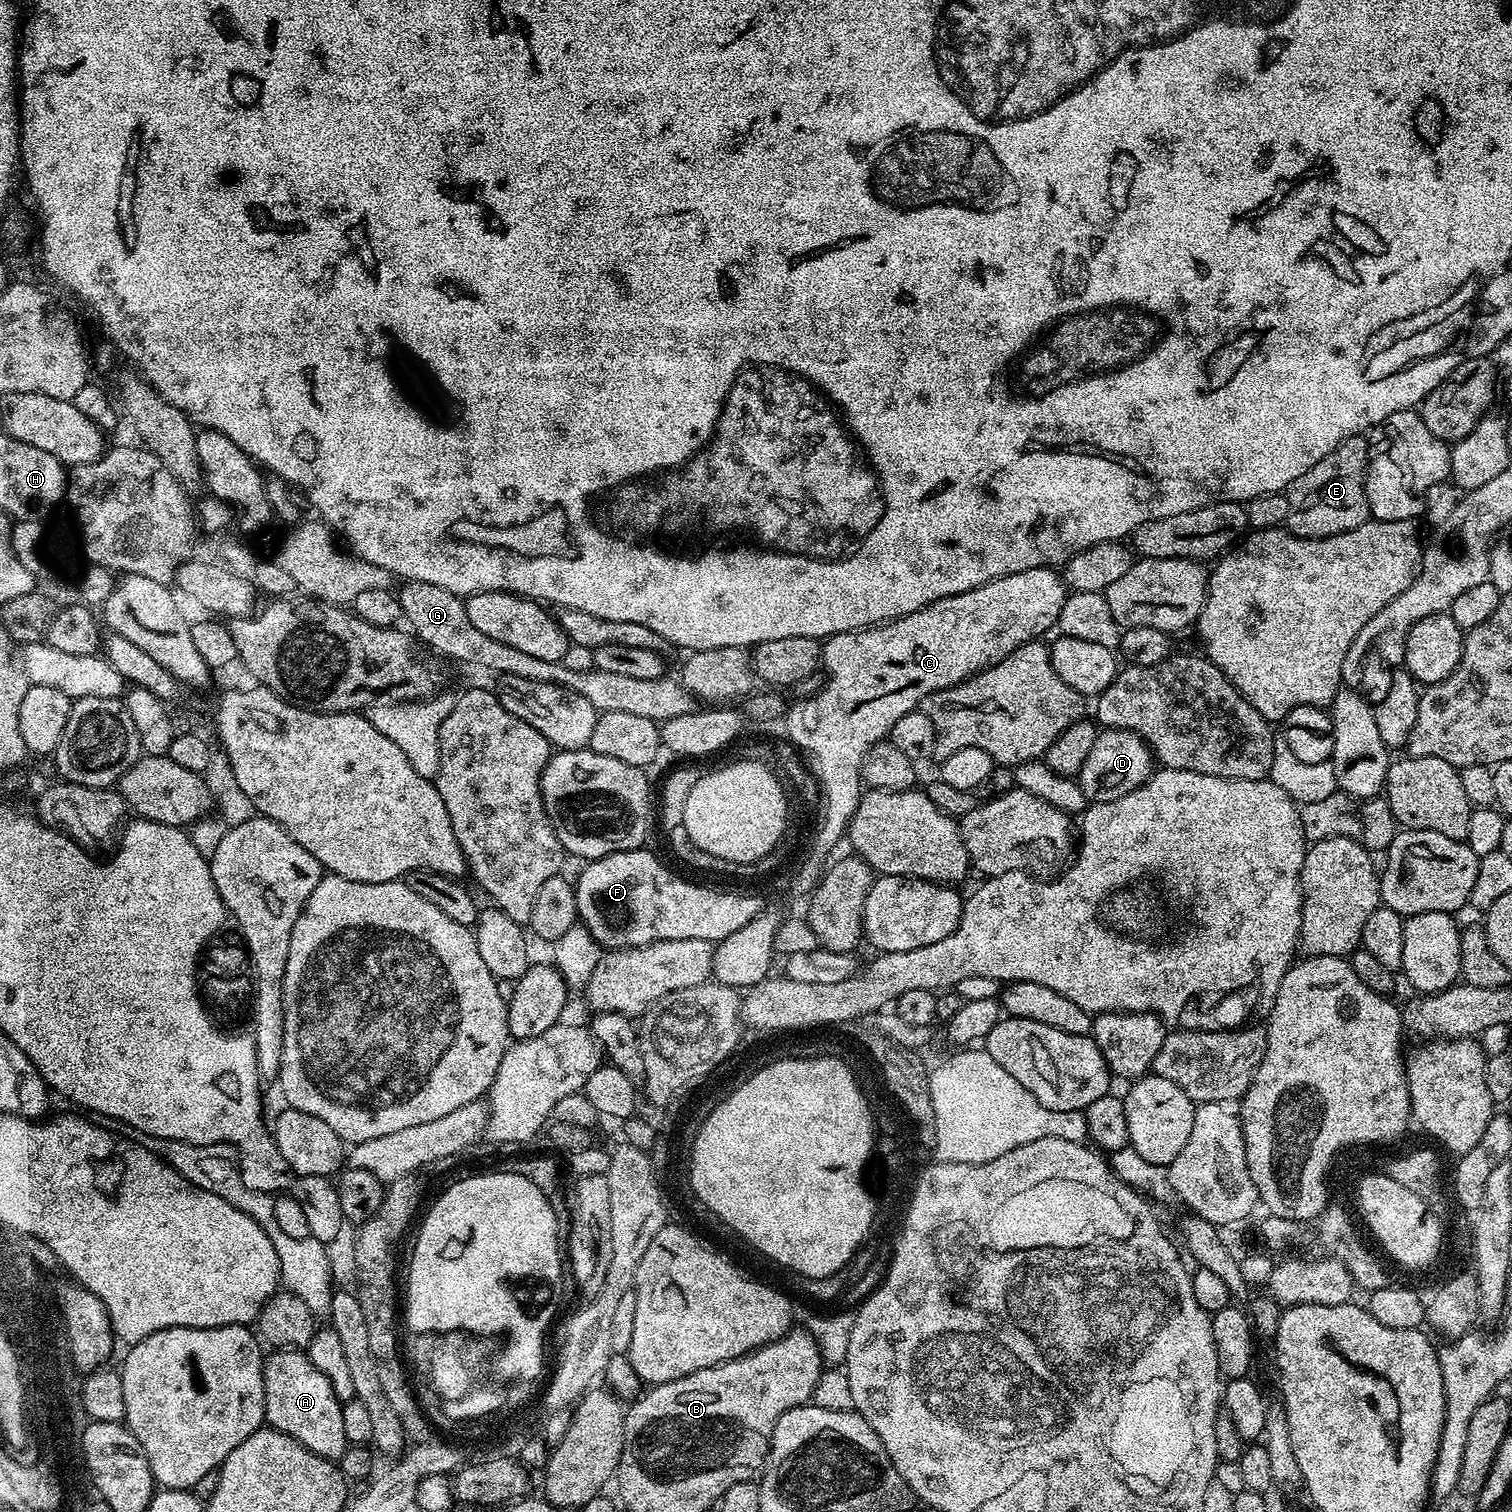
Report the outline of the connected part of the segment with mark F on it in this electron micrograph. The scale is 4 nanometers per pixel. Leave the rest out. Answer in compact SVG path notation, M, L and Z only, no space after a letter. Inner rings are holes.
M642 847L603 856L600 860L585 863L580 877L575 877L579 923L590 930L601 949L641 948L654 942L678 938L702 938L719 942L734 934L734 930L742 930L746 922L760 915L760 896L743 896L740 892L719 892L716 888L703 888L700 884L691 884L690 881L675 876L654 853L648 851L647 847Z

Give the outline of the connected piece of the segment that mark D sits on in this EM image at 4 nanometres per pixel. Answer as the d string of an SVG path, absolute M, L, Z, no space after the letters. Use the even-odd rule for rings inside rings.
M1104 730L1097 735L1086 762L1082 762L1078 783L1088 802L1101 804L1114 798L1122 798L1122 794L1130 794L1130 790L1142 786L1153 771L1152 749L1141 736L1133 732Z

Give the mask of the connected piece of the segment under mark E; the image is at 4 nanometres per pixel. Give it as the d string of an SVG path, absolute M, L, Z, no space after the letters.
M1363 435L1351 436L1342 442L1322 462L1310 466L1302 478L1294 478L1294 482L1286 490L1289 500L1289 514L1286 521L1287 531L1294 536L1306 538L1326 538L1334 534L1342 534L1346 530L1354 530L1369 519L1364 476L1368 472L1369 441Z

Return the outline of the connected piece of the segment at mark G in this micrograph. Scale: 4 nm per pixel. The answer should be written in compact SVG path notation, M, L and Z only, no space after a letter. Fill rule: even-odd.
M413 580L399 586L401 588L398 588L398 595L406 624L409 624L407 627L421 641L424 639L437 652L437 657L445 656L446 659L457 660L460 664L473 664L474 667L485 668L488 672L500 672L501 677L528 676L531 680L557 684L566 690L574 690L574 694L582 694L582 698L586 698L586 702L590 702L590 706L594 706L597 713L639 714L642 718L663 722L697 711L696 697L684 689L679 679L644 680L629 678L623 674L606 674L606 670L598 670L596 667L590 670L569 670L563 662L542 662L542 658L533 658L522 650L514 650L514 646L506 646L506 642L498 642L495 638L482 634L482 630L477 630L471 624L464 600L450 594L450 590Z

